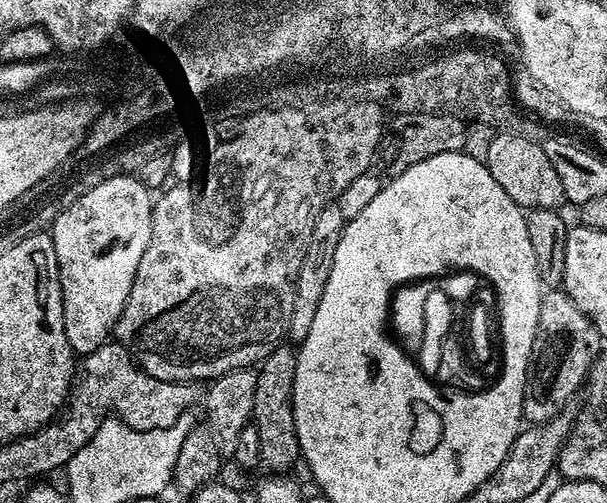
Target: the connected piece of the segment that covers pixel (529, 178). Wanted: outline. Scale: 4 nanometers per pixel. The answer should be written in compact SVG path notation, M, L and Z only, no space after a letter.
M500 131L489 143L485 166L489 177L497 179L498 192L503 192L523 211L564 208L567 196L565 187L561 187L561 175L557 175L553 163L549 163L549 155L545 155L542 144L522 138L519 134Z

